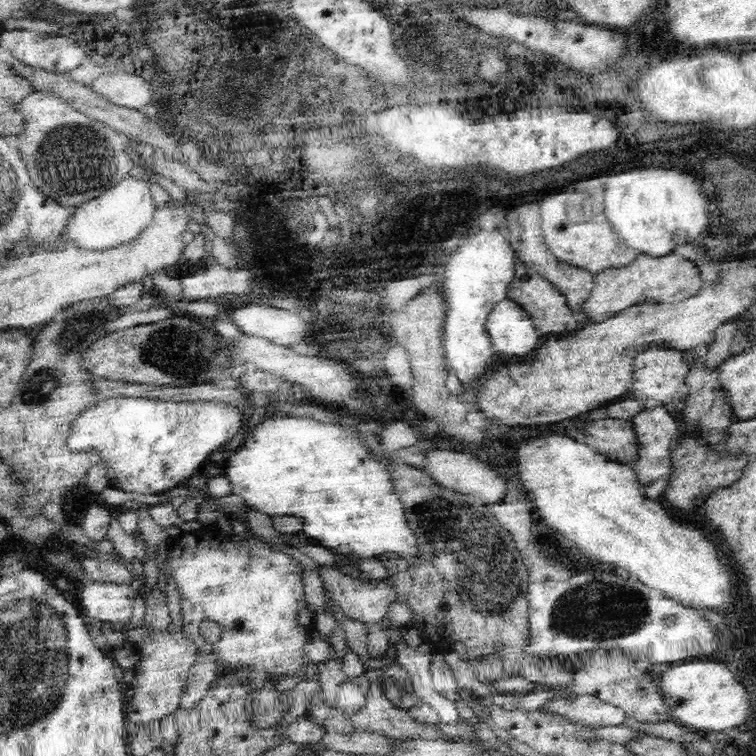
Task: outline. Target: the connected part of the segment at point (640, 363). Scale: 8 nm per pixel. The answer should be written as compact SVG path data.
M650 348L634 358L634 374L632 374L632 392L642 396L648 404L660 404L674 400L676 404L684 404L684 400L690 394L690 388L686 384L688 378L688 362L684 360L684 352L672 352L662 348Z

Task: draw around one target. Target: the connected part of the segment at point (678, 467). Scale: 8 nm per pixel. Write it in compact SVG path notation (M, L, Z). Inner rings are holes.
M688 436L684 442L670 454L670 472L666 476L668 486L664 490L664 498L670 506L682 510L682 512L696 512L702 510L704 502L718 490L732 486L740 480L744 468L750 464L746 456L738 456L736 460L724 460L720 456L724 448L724 442L716 450L708 450L708 444L704 444L698 436Z

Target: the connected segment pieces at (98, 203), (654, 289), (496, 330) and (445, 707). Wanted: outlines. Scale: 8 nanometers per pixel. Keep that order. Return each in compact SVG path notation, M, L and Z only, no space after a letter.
M128 178L116 184L116 188L108 190L96 200L90 200L88 204L76 208L74 216L68 220L68 226L62 232L62 242L72 244L80 248L82 252L100 252L110 250L116 246L124 246L130 242L138 242L142 238L142 232L154 222L156 204L152 202L152 190L150 180L136 180Z
M668 254L660 260L654 260L652 256L638 256L626 268L610 268L598 272L594 276L594 290L580 310L584 312L586 324L600 324L610 316L638 304L680 304L696 296L704 288L704 284L704 274L692 260L684 256Z
M504 298L492 306L484 328L494 352L502 352L504 356L528 356L542 344L540 338L544 338L536 330L528 312L510 298Z
M388 618L378 620L374 626L378 626L382 632L386 632L388 636L388 646L396 650L398 658L396 662L408 672L408 676L412 676L412 684L414 684L414 694L420 702L432 706L438 716L440 716L440 724L442 726L458 726L460 716L456 710L456 702L444 698L442 694L438 694L434 690L434 682L432 682L432 672L430 672L430 646L428 644L420 644L416 648L408 646L400 632L390 624Z

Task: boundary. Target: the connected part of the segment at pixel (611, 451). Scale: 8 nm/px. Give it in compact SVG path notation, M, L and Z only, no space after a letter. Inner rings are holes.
M618 418L594 420L584 426L586 444L596 452L612 458L614 462L630 464L636 456L636 436L632 422Z

